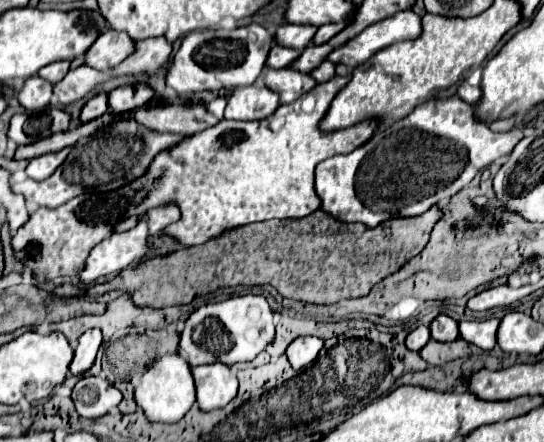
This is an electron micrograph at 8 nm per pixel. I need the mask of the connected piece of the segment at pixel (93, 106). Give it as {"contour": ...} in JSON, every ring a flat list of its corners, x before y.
{"contour":[[100,92,100,94,92,96,92,98,84,104,82,114,80,114,80,120,82,120,82,122,90,122,90,120,100,118,102,114,106,114,106,110,108,110,108,96,106,96,104,92]]}

